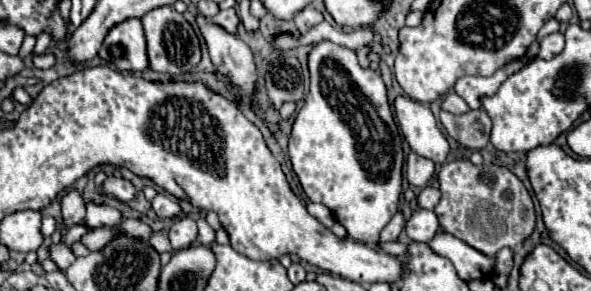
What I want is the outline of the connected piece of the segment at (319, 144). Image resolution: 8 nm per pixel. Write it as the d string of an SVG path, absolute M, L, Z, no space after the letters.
M321 41L313 45L307 61L311 87L309 95L305 97L303 109L295 117L289 137L289 159L293 171L299 177L299 183L309 201L329 207L335 219L347 229L347 235L351 239L365 245L375 245L385 223L389 223L389 219L397 213L403 169L401 137L391 115L385 83L377 71L363 69L357 63L355 51L335 45L331 41Z

